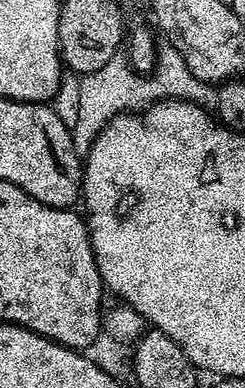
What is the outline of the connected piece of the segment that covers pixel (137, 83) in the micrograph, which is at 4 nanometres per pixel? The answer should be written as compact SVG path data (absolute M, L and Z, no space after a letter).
M121 54L113 56L107 65L99 70L84 73L80 77L77 94L77 116L71 126L72 145L77 156L85 157L90 152L94 138L106 127L114 117L130 112L139 112L159 101L149 92L149 84L153 84L153 75L135 72L128 59Z

